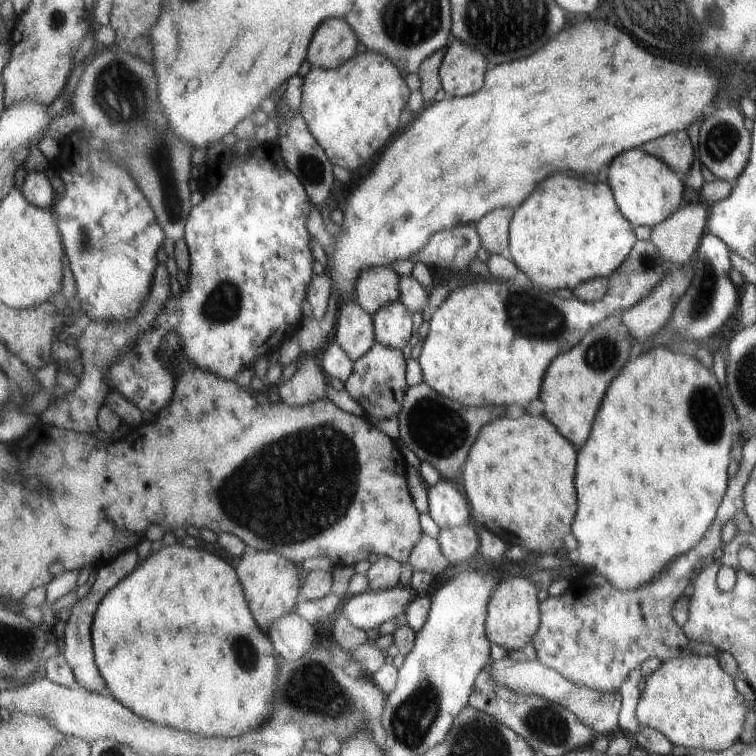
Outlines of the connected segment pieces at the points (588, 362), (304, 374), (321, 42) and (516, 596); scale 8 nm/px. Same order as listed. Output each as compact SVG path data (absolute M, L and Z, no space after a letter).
M615 313L592 327L578 346L558 355L550 363L539 396L545 406L544 416L554 420L560 434L578 448L586 444L606 389L627 360L635 355L635 347L635 342L621 323L620 313Z
M314 356L300 362L300 372L292 374L288 382L278 384L280 396L290 406L303 407L328 398L326 373Z
M331 18L322 24L314 38L309 62L314 67L335 69L349 63L358 52L361 40L345 18Z
M508 576L501 583L491 600L487 620L487 633L494 644L502 646L506 651L523 649L534 644L535 638L538 636L538 627L541 624L538 591L537 584L525 576Z

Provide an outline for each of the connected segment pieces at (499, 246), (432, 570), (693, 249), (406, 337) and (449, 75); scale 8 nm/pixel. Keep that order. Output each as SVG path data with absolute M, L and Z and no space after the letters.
M496 210L477 226L483 246L491 255L511 256L511 224L516 210Z
M424 534L421 543L414 549L409 564L413 572L422 570L433 576L445 574L452 566L450 559L442 550L440 540L429 534Z
M699 200L696 204L684 203L672 216L651 228L648 239L663 256L663 259L680 267L690 264L697 253L702 235L707 231L706 220L709 217L708 204Z
M398 301L373 315L378 342L404 350L414 338L414 316L405 302Z
M455 37L448 46L441 79L448 97L466 97L478 94L488 75L488 58L478 48Z

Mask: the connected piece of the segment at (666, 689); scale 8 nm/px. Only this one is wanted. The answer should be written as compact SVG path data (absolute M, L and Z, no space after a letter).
M686 655L663 662L642 682L641 697L636 709L638 722L645 727L658 730L678 750L696 748L720 752L741 740L747 710L751 705L734 687L733 678L710 655Z

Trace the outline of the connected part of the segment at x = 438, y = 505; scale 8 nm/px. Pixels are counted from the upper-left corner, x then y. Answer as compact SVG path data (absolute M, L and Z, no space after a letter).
M443 478L440 484L431 487L429 497L430 513L442 529L471 524L472 510L466 496L452 482L448 482L448 479Z

